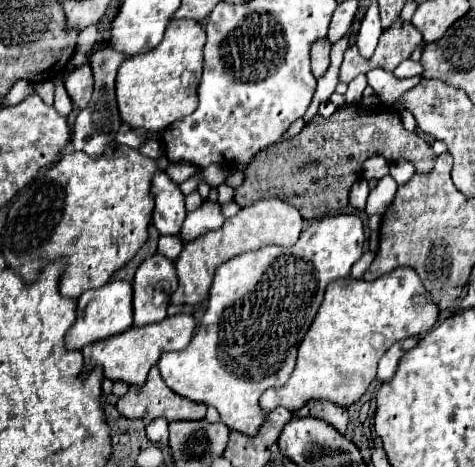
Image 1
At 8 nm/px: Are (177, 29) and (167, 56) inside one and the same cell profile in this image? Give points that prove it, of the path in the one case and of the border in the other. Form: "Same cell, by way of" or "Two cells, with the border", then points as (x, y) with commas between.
Same cell, by way of (172, 60), (165, 58)

